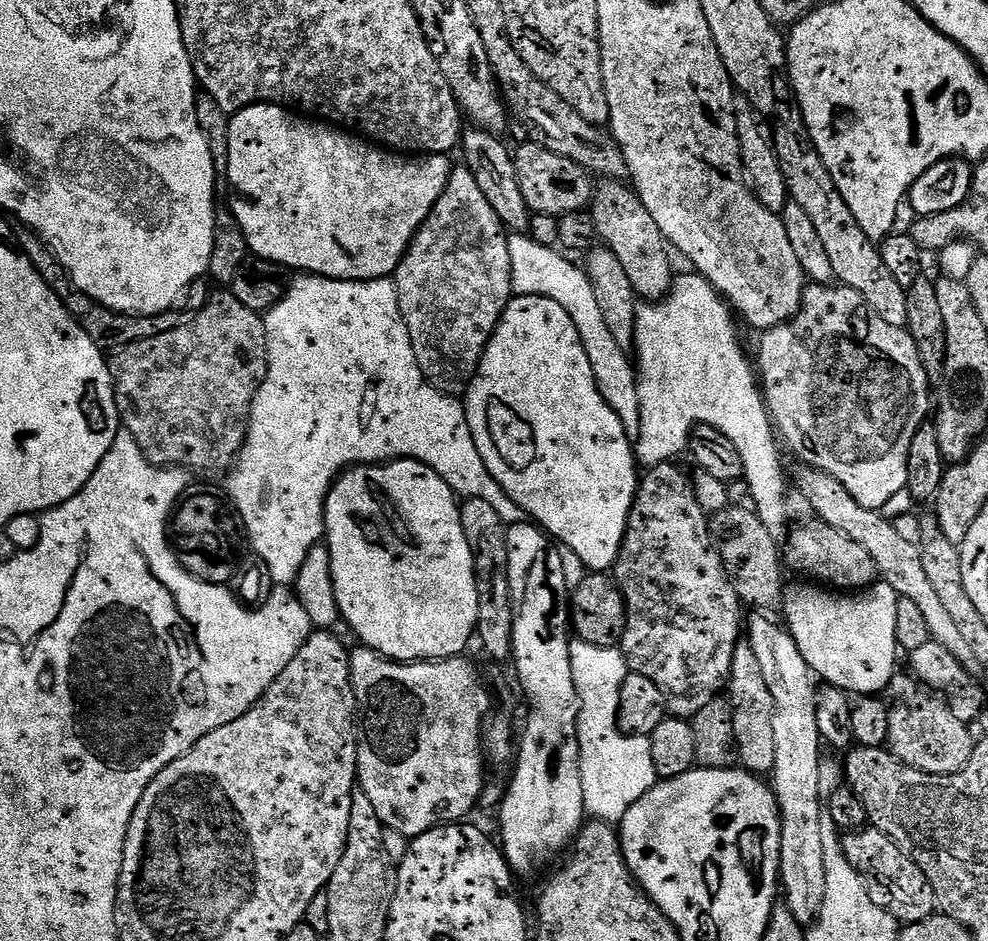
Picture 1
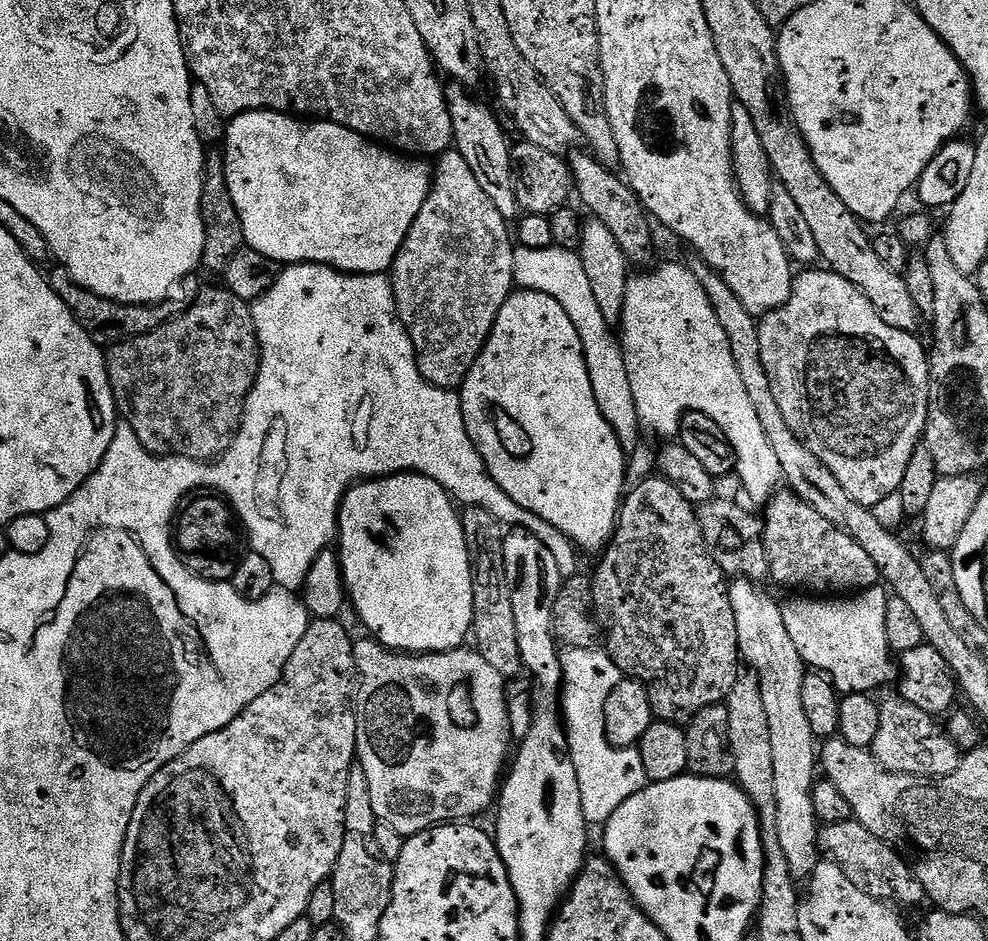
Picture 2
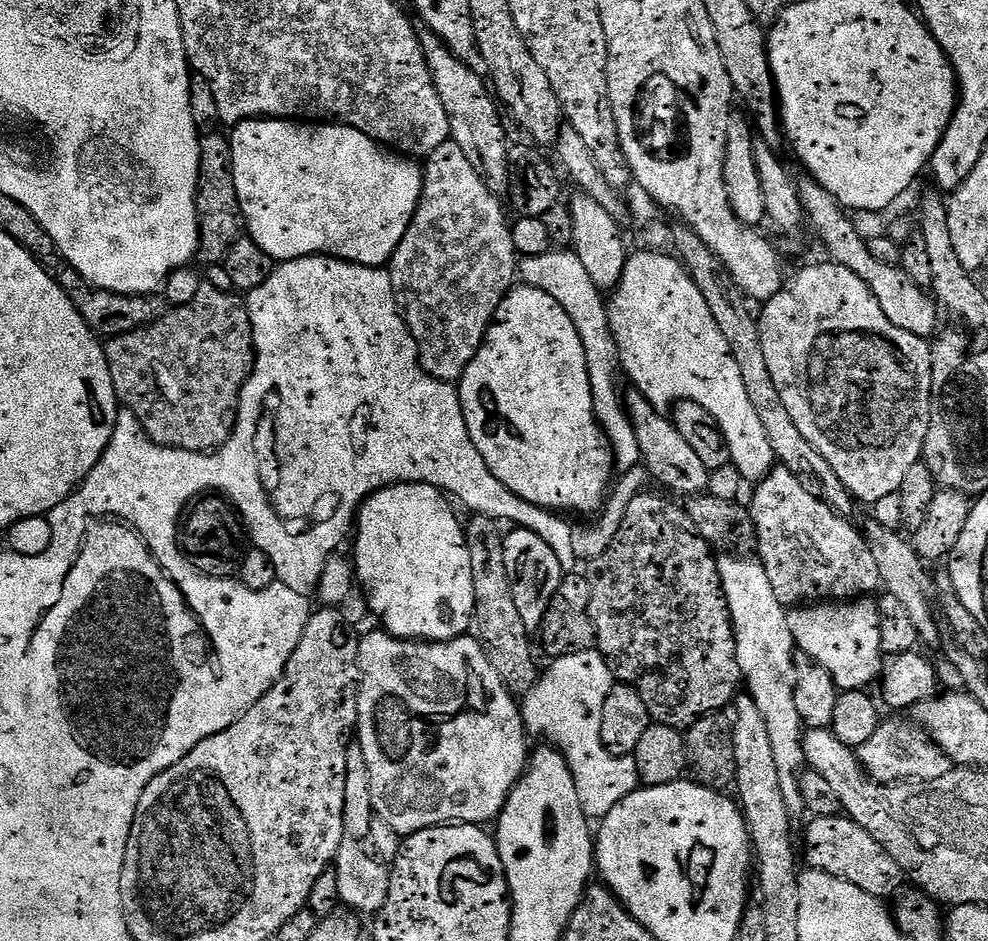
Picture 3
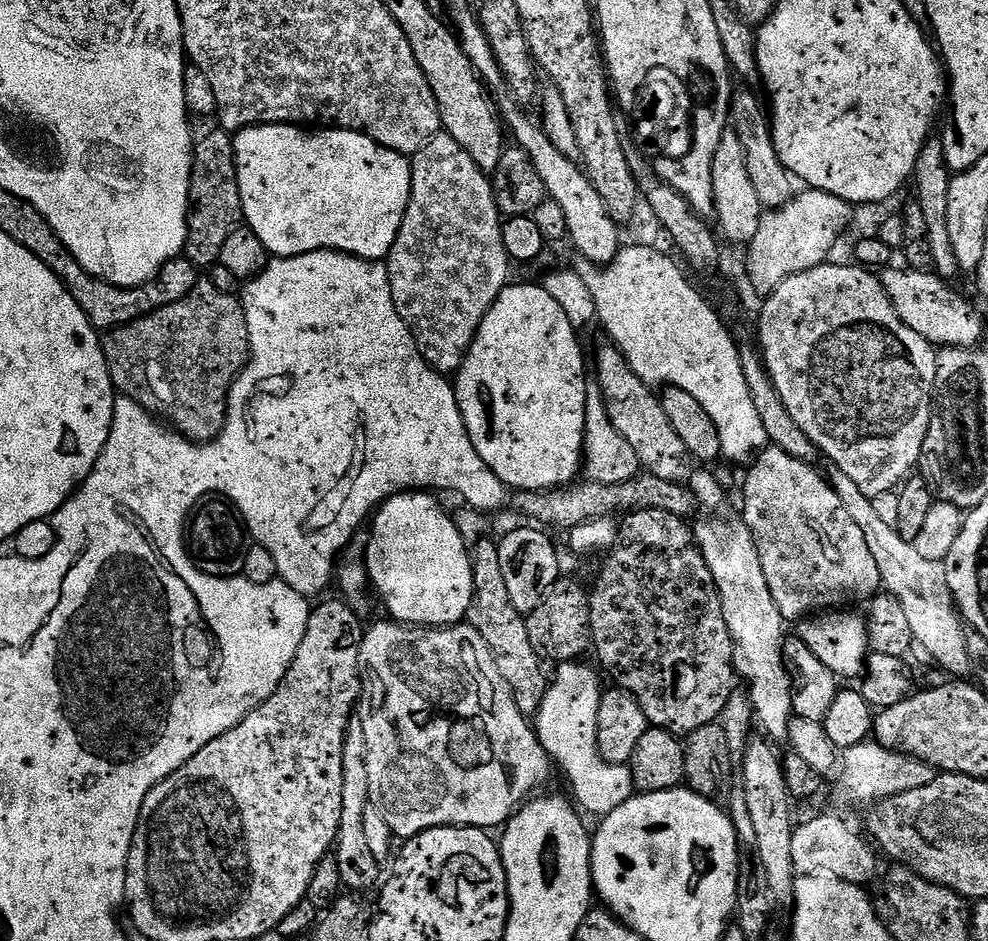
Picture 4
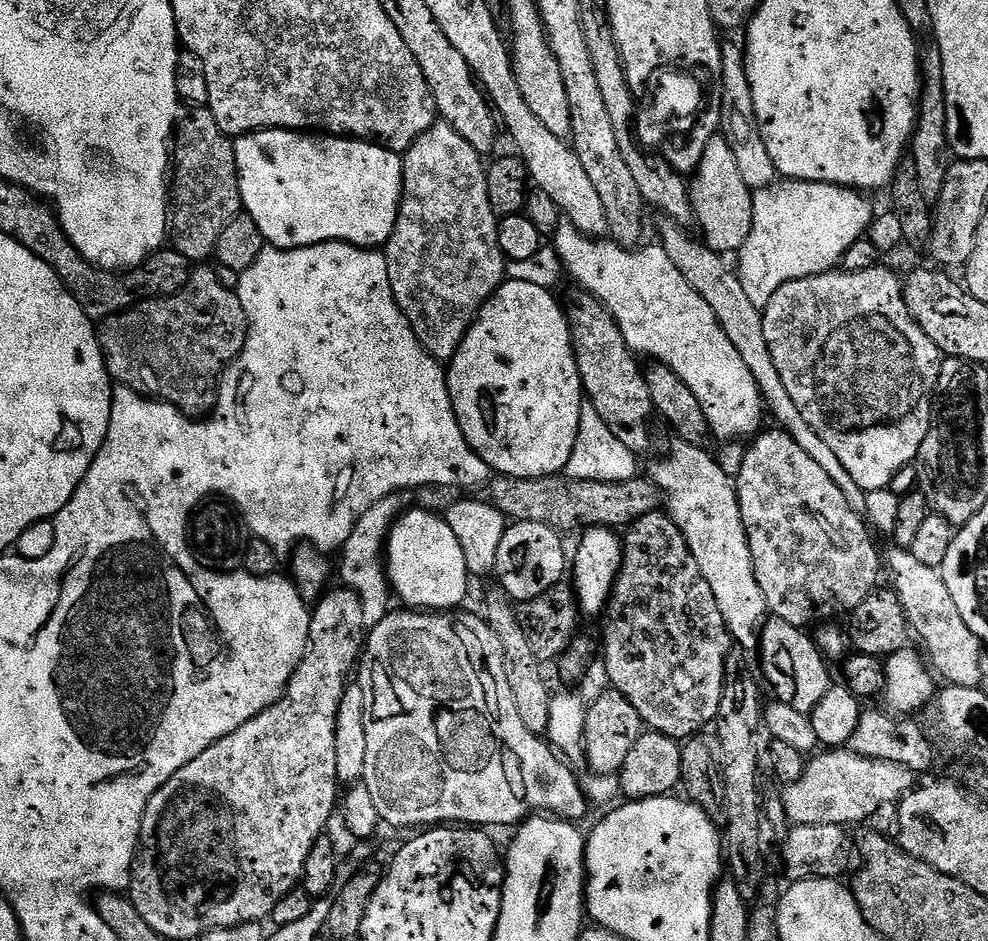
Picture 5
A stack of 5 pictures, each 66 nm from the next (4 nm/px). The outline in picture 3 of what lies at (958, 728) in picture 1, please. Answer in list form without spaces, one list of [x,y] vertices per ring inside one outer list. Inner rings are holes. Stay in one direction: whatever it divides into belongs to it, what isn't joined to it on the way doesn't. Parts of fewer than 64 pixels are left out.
[[[881,719],[878,730],[874,730],[874,738],[866,742],[858,750],[862,766],[872,779],[880,784],[899,784],[901,782],[934,782],[934,778],[943,778],[953,770],[950,758],[939,748],[925,730],[911,719]]]

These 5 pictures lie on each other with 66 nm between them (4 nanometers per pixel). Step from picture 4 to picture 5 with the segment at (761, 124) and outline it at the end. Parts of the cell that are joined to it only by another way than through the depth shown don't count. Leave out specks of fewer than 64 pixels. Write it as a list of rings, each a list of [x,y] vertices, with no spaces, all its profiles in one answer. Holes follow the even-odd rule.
[[[721,43],[722,50],[722,106],[720,107],[719,135],[726,138],[730,150],[734,150],[734,159],[738,162],[738,170],[742,174],[742,182],[750,189],[765,188],[777,183],[778,173],[770,158],[770,150],[766,150],[766,142],[762,142],[762,130],[758,126],[758,118],[754,110],[754,94],[750,90],[748,62],[743,47],[736,44]]]

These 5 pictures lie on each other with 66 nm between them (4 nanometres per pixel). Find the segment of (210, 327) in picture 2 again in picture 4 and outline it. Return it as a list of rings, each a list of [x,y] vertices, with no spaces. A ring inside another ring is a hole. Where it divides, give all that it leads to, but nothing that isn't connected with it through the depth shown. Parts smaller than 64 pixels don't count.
[[[204,278],[197,279],[194,290],[190,290],[190,294],[186,294],[186,298],[182,298],[178,302],[161,304],[156,312],[146,314],[142,318],[138,318],[129,324],[123,324],[121,328],[113,328],[105,331],[102,336],[102,343],[104,345],[106,366],[110,370],[112,386],[116,389],[117,393],[119,393],[120,396],[130,397],[131,400],[143,404],[144,407],[149,410],[154,410],[157,417],[166,418],[167,423],[174,426],[175,431],[183,434],[187,440],[193,442],[207,442],[215,440],[216,437],[219,436],[228,417],[228,395],[232,389],[232,384],[239,378],[242,369],[247,366],[248,357],[252,351],[243,303],[241,303],[237,297],[235,300],[230,293],[223,292],[218,285],[211,284],[210,281],[204,280]]]

